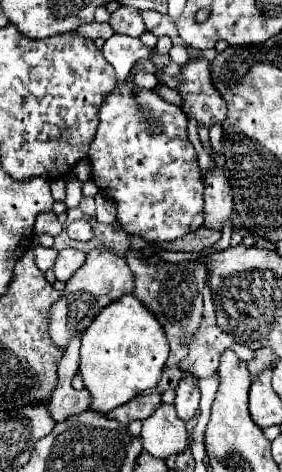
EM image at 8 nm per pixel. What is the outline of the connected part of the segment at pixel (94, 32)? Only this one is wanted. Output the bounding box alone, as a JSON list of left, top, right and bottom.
[78,22,114,40]

